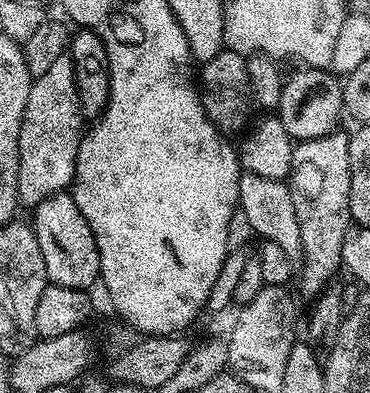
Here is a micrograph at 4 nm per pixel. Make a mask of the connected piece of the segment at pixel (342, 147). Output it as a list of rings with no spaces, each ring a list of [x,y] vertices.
[[[338,129],[330,135],[300,140],[293,148],[291,169],[287,178],[291,201],[295,201],[295,217],[299,220],[299,238],[301,245],[301,262],[299,264],[299,279],[301,275],[301,291],[308,297],[320,295],[323,288],[334,282],[333,275],[342,270],[341,254],[343,253],[343,237],[347,237],[351,226],[349,213],[349,194],[351,193],[351,153],[349,152],[348,134]]]

